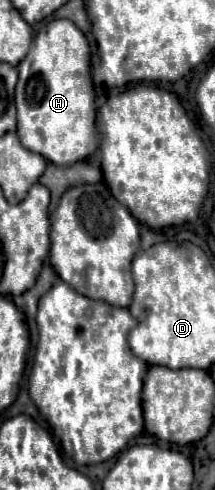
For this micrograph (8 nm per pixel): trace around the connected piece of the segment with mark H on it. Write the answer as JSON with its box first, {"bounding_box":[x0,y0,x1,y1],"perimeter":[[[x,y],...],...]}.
{"bounding_box":[17,20,96,166],"perimeter":[[[70,20],[48,22],[34,38],[28,56],[17,66],[17,135],[24,148],[42,154],[52,164],[68,166],[88,158],[96,144],[96,106],[90,78],[90,48],[86,36]]]}

